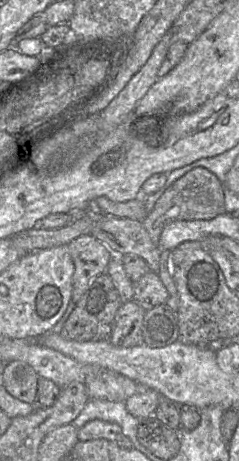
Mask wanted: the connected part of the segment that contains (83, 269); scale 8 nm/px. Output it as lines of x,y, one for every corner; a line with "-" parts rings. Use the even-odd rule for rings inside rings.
93,235
79,236
67,247
74,263
71,301
77,303
92,280
106,273
111,254

